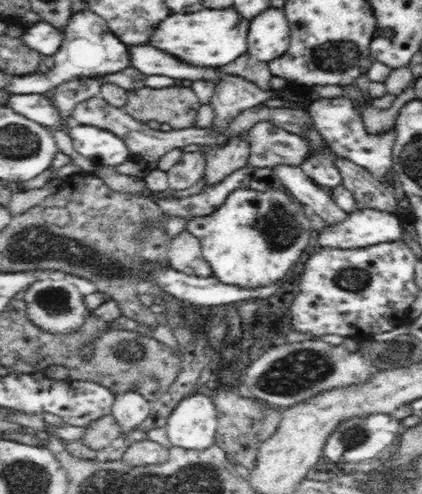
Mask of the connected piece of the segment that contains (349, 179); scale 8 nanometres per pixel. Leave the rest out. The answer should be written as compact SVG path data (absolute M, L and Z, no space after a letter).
M332 153L333 163L340 171L343 186L350 188L359 208L376 209L394 215L399 202L392 194L392 188L385 187L385 183L374 176L370 171L358 164L341 158Z

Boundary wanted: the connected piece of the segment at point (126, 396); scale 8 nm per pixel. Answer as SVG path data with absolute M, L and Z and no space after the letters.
M128 391L116 396L111 413L123 429L122 437L124 438L148 418L150 410L152 410L152 402L136 391Z

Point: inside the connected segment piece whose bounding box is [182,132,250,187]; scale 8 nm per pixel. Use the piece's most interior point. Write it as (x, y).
(221, 162)

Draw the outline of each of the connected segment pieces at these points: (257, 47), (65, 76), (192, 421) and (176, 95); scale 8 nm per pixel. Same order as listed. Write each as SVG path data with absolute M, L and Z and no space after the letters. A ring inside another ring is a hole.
M268 8L249 24L248 50L258 60L270 62L288 50L290 27L283 9Z
M88 7L84 11L79 11L72 14L70 20L67 22L67 26L64 30L64 40L62 46L58 49L54 57L54 66L46 72L46 74L30 74L20 75L17 77L10 76L8 85L2 89L10 94L44 94L48 91L52 91L54 88L60 86L65 81L76 79L77 77L92 77L95 75L108 75L116 72L121 72L124 68L130 66L130 56L128 56L127 44L122 43L118 37L114 36L114 33L110 32L110 27L106 24L106 21L98 16L95 12L92 12Z
M196 393L184 397L170 413L165 424L171 446L186 450L210 448L215 444L217 415L211 396Z
M140 88L128 91L126 105L122 108L134 120L156 121L174 129L196 127L196 117L202 106L192 88Z

